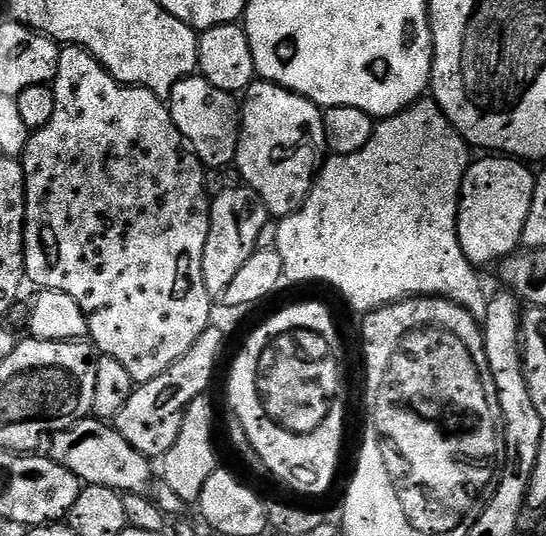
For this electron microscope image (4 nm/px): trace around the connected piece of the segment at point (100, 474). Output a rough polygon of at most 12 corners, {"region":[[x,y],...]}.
{"region":[[95,416],[53,434],[50,457],[81,483],[144,492],[149,459]]}

